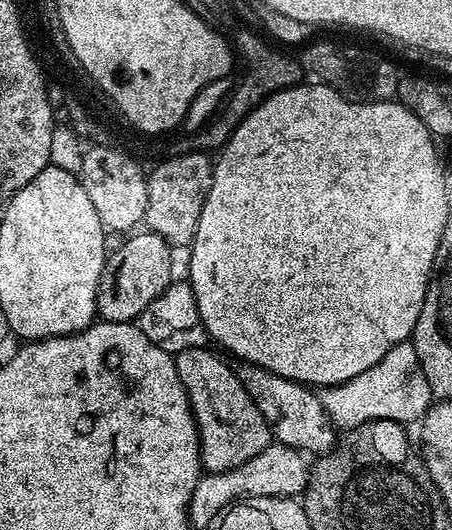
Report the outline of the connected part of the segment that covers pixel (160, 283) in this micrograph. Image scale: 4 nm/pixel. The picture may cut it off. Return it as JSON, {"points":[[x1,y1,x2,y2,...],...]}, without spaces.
{"points":[[140,231,129,235,124,244,118,246,118,250,105,255,102,276,96,290,96,315,101,321,109,324,139,321,146,306,150,306,150,302,154,302,154,298,158,298,173,283,173,249,168,241,156,232]]}

